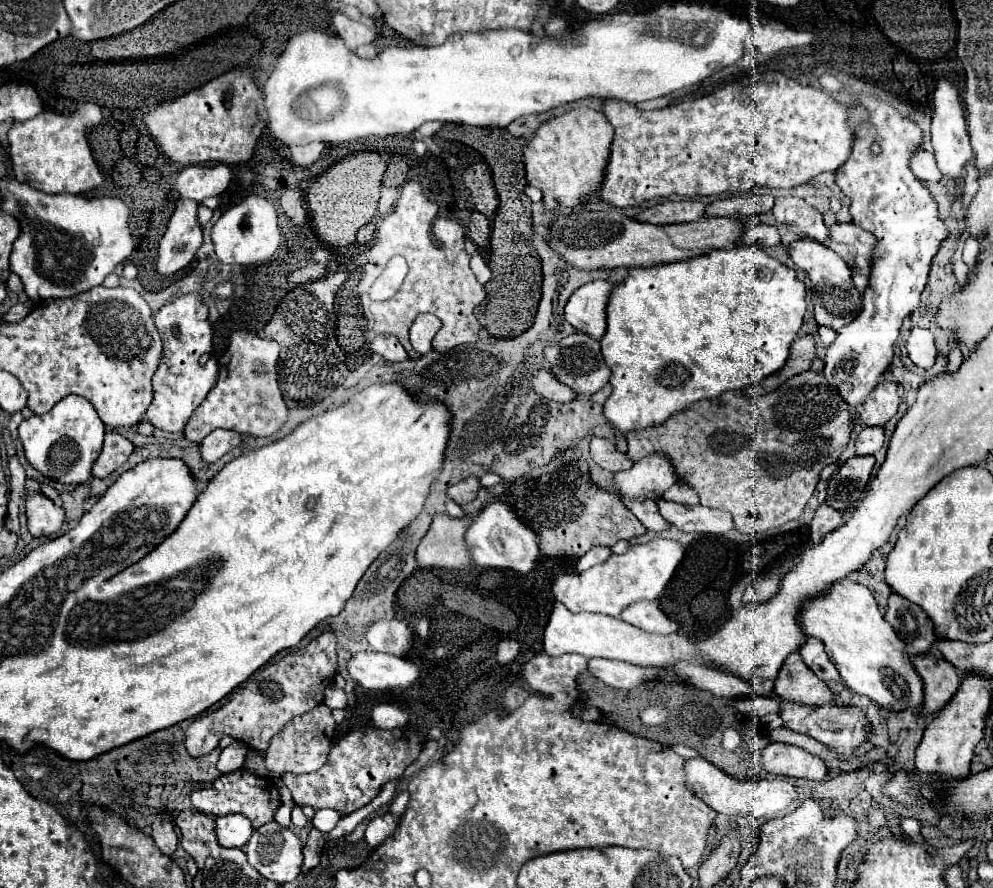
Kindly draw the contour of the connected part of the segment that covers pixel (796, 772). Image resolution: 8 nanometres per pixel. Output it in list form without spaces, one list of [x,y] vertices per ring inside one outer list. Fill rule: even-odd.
[[[770,742],[760,752],[758,764],[762,766],[762,770],[776,776],[790,776],[790,778],[804,778],[818,782],[830,776],[830,772],[826,770],[824,762],[818,756],[808,754],[802,748],[780,742]]]

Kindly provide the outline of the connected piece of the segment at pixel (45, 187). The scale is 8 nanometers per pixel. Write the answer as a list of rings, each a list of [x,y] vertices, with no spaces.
[[[86,104],[74,116],[58,116],[54,112],[40,112],[26,122],[14,122],[8,130],[8,154],[12,160],[14,176],[20,182],[46,194],[78,194],[98,188],[104,182],[88,140],[84,136],[86,124],[100,124],[102,112],[96,104]]]

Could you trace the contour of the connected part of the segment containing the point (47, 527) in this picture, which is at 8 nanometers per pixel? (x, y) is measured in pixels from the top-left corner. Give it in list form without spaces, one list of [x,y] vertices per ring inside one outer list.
[[[32,492],[26,496],[26,518],[28,528],[34,538],[56,534],[64,524],[64,510],[56,506],[42,492]]]

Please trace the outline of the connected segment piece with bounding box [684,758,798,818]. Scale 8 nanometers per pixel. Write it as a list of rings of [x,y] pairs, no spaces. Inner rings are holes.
[[[686,758],[684,760],[684,780],[686,788],[692,790],[696,798],[706,802],[712,810],[726,816],[754,816],[754,818],[774,818],[778,812],[786,810],[796,798],[798,790],[788,780],[758,780],[758,782],[742,782],[736,780],[722,770],[718,770],[714,764],[710,764],[704,758]]]

